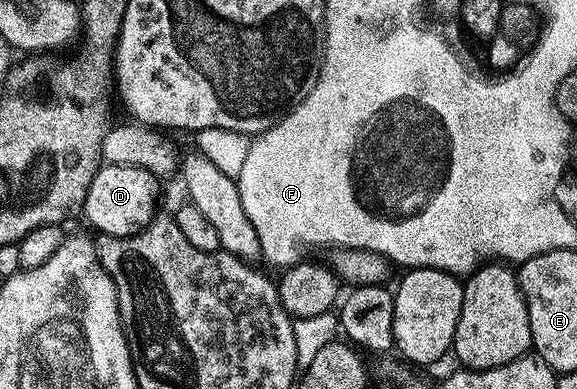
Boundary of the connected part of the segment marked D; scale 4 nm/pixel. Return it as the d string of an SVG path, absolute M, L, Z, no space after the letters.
M105 164L98 167L95 178L85 195L83 213L94 228L94 233L102 236L134 236L141 232L158 215L158 177L139 166L115 166Z

